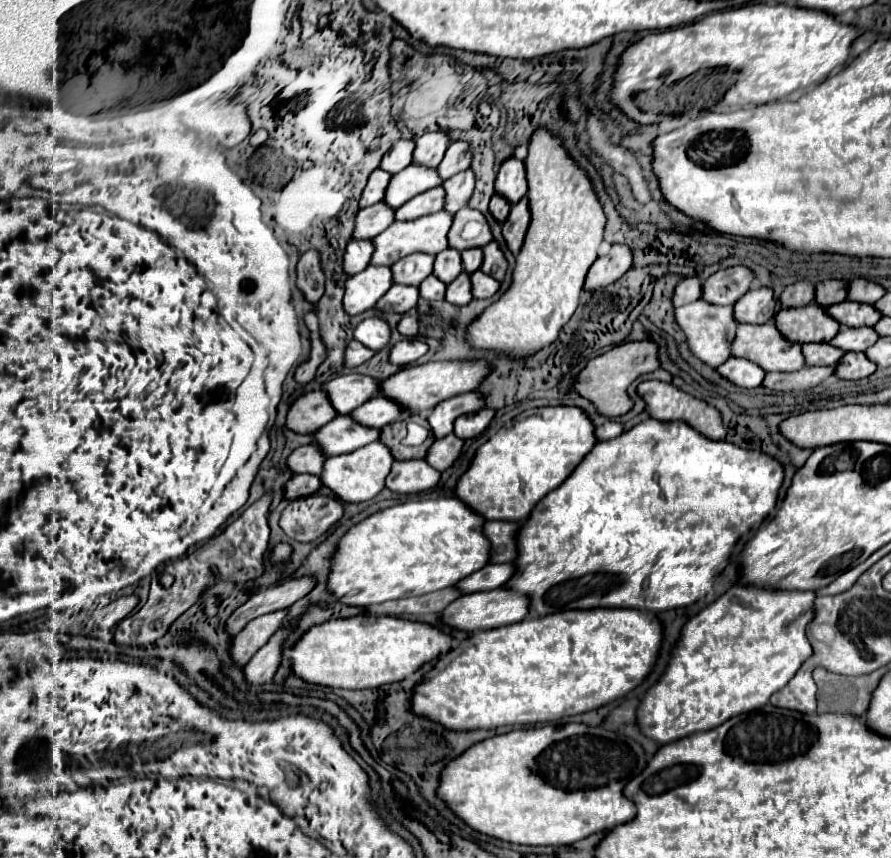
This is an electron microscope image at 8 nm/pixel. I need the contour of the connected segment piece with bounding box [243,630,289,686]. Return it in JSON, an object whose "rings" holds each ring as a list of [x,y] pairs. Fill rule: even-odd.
{"rings":[[[279,630],[251,660],[249,664],[245,666],[243,674],[245,674],[245,680],[247,684],[255,684],[255,686],[261,686],[261,684],[267,684],[279,662],[281,662],[281,644],[285,640],[285,636],[289,634],[289,630]]]}

